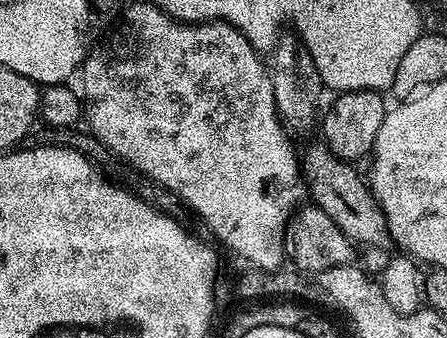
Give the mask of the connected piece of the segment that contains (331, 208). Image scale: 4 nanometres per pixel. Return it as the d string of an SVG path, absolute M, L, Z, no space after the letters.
M317 141L300 156L299 162L305 177L308 198L311 203L327 213L354 244L365 243L369 247L381 247L388 240L389 222L385 220L383 209L373 196L373 188L364 178L357 176L352 162L340 159L324 142Z

